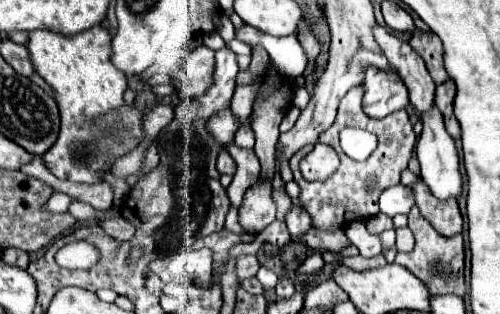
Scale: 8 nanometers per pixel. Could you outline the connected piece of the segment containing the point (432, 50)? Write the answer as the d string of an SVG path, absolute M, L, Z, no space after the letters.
M413 33L411 47L423 57L433 81L441 85L449 79L445 65L443 65L443 45L435 33Z

